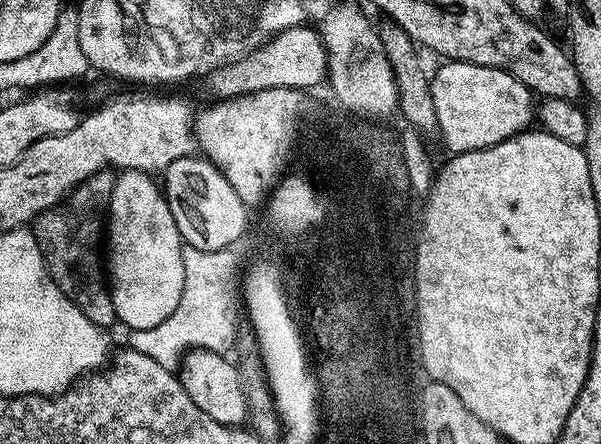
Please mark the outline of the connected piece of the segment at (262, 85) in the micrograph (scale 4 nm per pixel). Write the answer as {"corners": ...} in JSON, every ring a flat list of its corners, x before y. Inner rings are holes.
{"corners":[[310,25,294,26,276,34,270,42,225,66,218,66,206,75,207,90,219,100,230,100,244,94,256,94,261,89,286,86,313,88,328,77,327,52,320,31,310,30]]}

